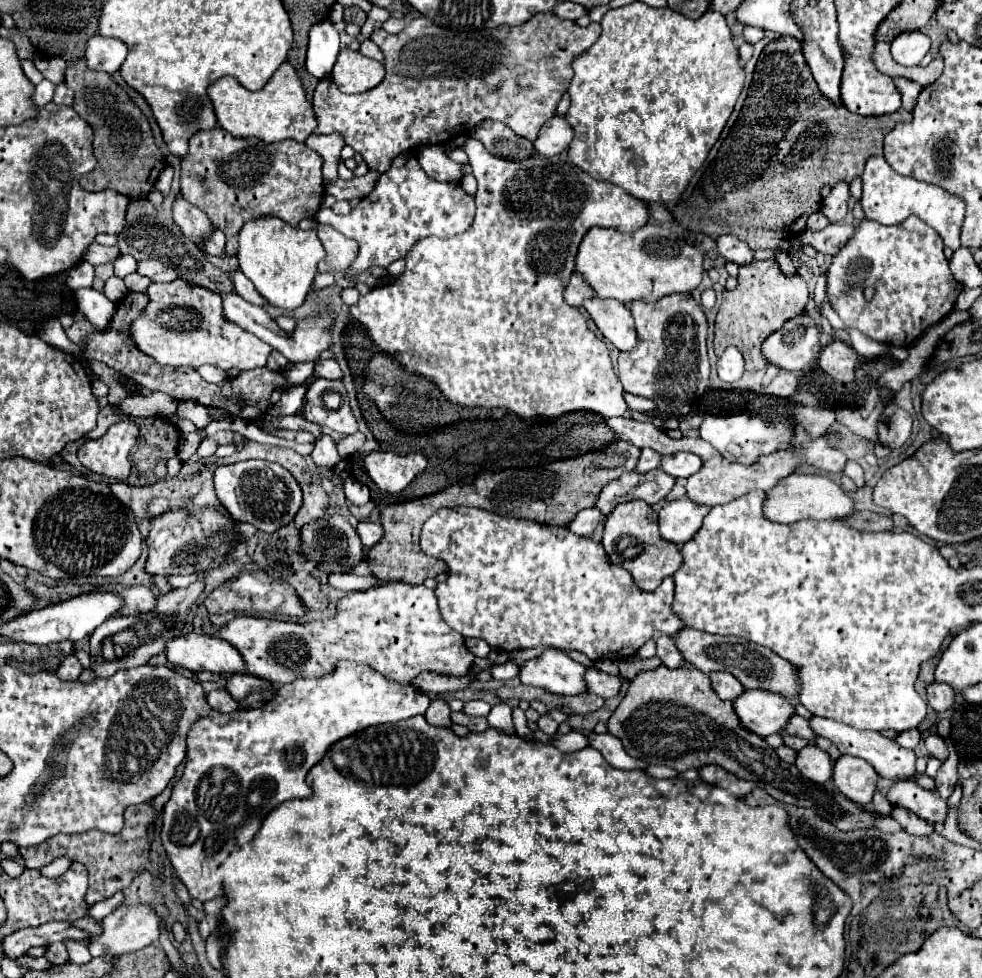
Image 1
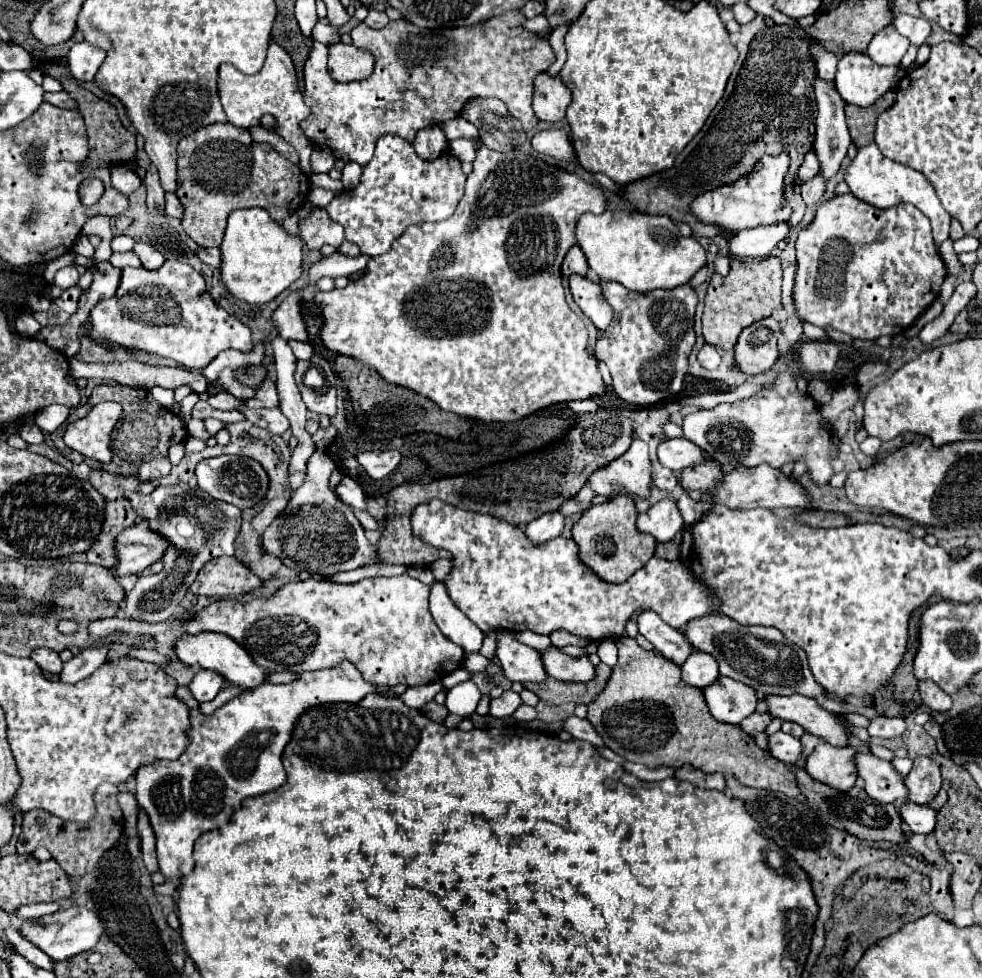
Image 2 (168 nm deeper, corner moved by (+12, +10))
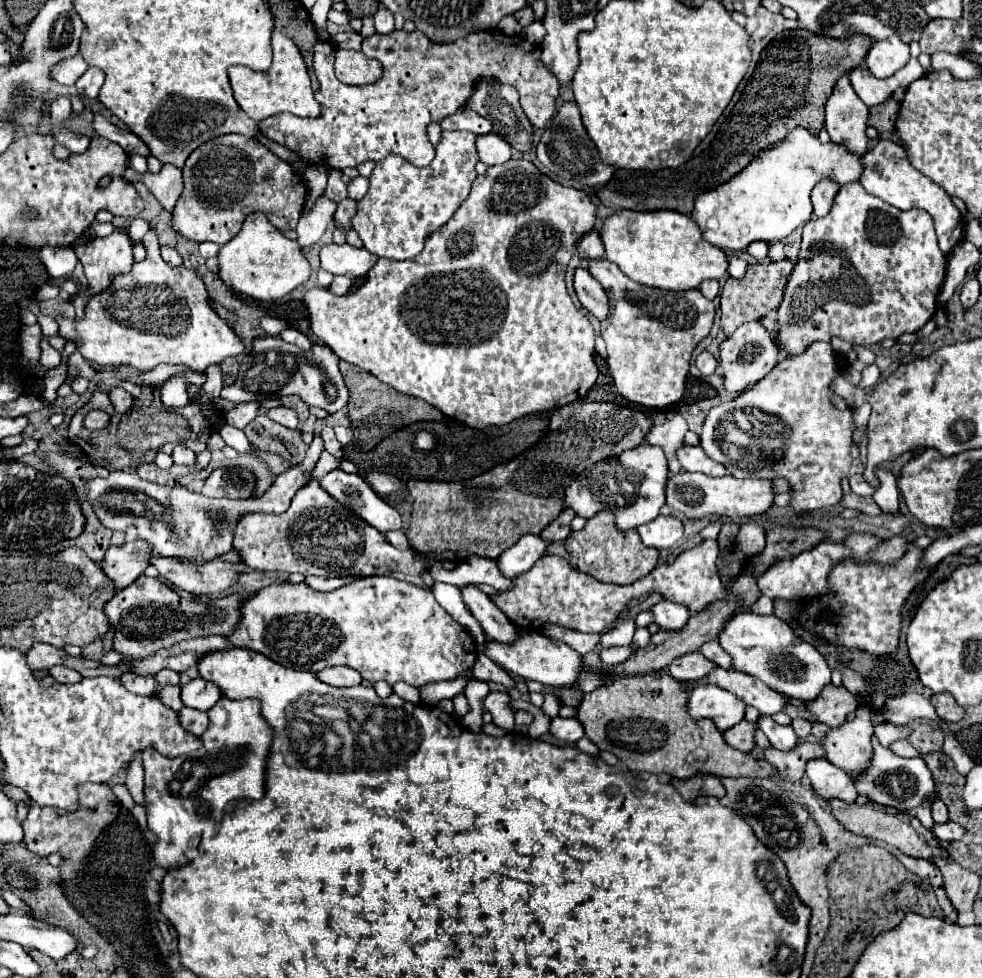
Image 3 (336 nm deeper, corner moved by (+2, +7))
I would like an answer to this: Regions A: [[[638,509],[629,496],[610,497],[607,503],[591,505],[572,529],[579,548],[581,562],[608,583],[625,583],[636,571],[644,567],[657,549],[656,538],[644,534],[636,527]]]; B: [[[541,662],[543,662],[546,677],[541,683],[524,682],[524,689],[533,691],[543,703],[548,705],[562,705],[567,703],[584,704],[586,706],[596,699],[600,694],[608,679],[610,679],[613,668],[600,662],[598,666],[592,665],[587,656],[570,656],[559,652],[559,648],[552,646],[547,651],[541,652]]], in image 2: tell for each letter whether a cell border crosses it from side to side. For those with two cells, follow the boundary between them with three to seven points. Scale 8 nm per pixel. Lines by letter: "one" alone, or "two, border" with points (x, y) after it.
A: one
B: two, border (595, 667), (595, 674), (587, 682), (565, 681), (558, 680), (552, 676), (549, 677)

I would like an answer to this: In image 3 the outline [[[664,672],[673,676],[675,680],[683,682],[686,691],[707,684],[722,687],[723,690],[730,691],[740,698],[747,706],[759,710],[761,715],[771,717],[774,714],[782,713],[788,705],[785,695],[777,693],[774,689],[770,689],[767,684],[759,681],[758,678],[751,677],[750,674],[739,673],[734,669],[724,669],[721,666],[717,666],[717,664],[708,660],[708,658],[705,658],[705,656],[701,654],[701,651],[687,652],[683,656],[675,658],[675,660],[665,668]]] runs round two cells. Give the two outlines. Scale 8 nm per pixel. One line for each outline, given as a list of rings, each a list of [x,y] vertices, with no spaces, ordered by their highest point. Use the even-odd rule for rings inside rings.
[[[694,651],[675,658],[664,672],[673,676],[675,680],[685,683],[699,681],[706,674],[713,673],[714,668],[717,668],[717,664],[705,658],[701,651]]]
[[[721,666],[714,668],[713,673],[706,674],[699,681],[685,682],[686,691],[694,687],[713,684],[723,690],[732,692],[735,696],[761,713],[771,717],[782,713],[788,705],[787,697],[770,689],[767,684],[751,677],[750,674],[739,673],[734,669],[724,669]]]

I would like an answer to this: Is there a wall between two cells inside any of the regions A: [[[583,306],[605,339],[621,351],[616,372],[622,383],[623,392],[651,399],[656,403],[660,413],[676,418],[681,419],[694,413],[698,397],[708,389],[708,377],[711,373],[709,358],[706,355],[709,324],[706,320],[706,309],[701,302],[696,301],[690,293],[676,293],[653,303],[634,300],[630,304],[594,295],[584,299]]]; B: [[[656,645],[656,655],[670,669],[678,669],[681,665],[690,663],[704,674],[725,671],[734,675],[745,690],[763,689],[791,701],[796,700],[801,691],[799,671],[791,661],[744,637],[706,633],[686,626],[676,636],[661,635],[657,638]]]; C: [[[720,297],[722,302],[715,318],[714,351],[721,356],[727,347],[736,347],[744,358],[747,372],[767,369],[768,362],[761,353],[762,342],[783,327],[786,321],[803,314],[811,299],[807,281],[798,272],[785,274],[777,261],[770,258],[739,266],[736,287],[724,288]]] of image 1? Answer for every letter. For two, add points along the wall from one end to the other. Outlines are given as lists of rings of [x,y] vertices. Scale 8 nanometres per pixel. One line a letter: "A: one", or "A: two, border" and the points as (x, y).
A: two, border (627, 304), (628, 312), (634, 322), (637, 342), (630, 350), (621, 352)
B: two, border (673, 636), (675, 646), (685, 662)
C: one

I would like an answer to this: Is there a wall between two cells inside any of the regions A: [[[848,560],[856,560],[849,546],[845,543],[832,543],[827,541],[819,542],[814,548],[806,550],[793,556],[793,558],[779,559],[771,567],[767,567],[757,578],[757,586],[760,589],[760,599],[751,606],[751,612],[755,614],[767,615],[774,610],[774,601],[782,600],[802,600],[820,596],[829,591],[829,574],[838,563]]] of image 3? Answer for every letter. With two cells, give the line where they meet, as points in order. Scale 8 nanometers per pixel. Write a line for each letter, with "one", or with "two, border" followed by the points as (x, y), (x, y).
A: one

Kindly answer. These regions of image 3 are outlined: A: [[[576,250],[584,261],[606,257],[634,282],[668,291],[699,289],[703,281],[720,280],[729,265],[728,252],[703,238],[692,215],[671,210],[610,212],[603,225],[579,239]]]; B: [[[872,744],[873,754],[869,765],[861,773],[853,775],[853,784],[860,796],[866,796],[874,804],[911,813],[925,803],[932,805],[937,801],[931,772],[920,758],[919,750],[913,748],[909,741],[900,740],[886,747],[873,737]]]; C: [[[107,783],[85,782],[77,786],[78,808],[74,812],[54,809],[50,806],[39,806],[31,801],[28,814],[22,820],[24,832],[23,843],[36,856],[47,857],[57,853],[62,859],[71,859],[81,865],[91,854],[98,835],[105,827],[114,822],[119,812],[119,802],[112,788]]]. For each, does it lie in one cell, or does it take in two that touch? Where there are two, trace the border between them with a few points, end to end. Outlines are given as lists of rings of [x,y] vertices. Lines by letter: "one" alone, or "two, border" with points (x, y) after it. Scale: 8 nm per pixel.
A: two, border (599, 226), (599, 234), (605, 256)
B: two, border (888, 747), (897, 755), (903, 757), (918, 756)
C: one

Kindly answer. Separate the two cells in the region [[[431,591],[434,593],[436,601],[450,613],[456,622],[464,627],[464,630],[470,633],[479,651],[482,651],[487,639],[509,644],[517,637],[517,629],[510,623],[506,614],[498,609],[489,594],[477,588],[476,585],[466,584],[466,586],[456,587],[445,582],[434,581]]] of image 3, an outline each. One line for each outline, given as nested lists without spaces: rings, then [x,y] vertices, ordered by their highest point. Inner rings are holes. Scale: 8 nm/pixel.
[[[434,581],[431,591],[434,593],[436,601],[450,613],[450,616],[452,616],[456,622],[459,622],[460,625],[464,627],[464,630],[470,633],[470,636],[472,636],[474,642],[476,642],[478,650],[482,651],[487,641],[487,635],[482,631],[478,620],[472,616],[466,604],[462,601],[459,587],[445,582]]]
[[[473,584],[459,587],[459,592],[462,601],[472,616],[478,620],[482,631],[486,633],[487,639],[507,644],[515,640],[517,629],[510,623],[506,614],[502,613],[502,610],[494,604],[489,594]]]

